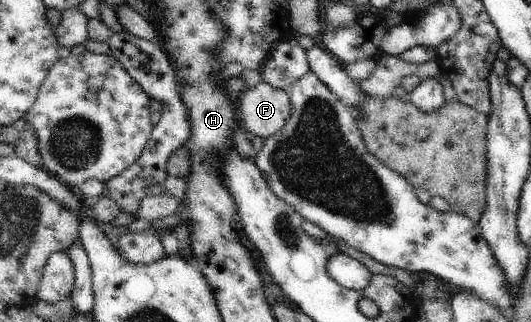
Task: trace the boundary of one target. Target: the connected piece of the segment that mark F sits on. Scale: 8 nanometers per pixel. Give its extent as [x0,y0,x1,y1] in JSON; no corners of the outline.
[237,82,291,140]

